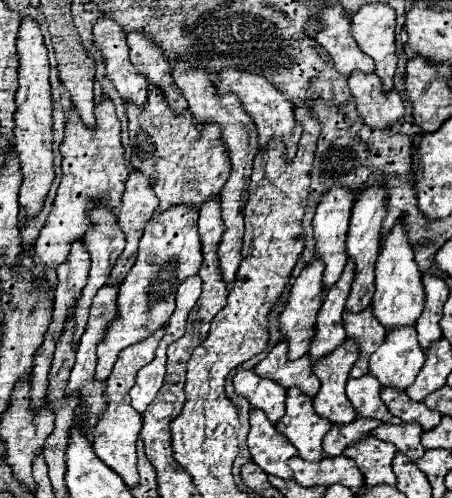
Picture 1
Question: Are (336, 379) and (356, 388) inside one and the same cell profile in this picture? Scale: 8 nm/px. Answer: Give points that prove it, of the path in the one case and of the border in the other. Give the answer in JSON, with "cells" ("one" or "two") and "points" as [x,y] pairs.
{"cells":"two","points":[[349,378],[345,387],[345,393],[352,406],[354,406],[357,416]]}

